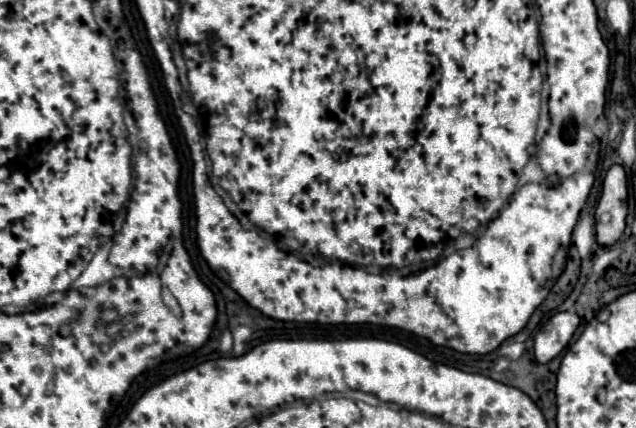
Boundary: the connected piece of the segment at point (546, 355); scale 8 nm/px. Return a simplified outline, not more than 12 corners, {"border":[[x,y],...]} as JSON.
{"border":[[556,313],[536,335],[534,355],[552,361],[580,325],[576,313]]}

